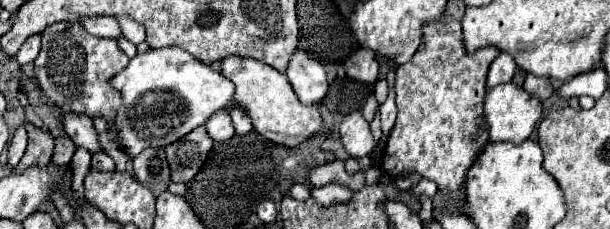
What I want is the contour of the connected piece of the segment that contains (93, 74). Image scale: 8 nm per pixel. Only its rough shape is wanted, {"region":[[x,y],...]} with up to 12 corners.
{"region":[[81,23],[47,27],[35,79],[63,113],[103,117],[117,141],[129,65],[115,39]]}

